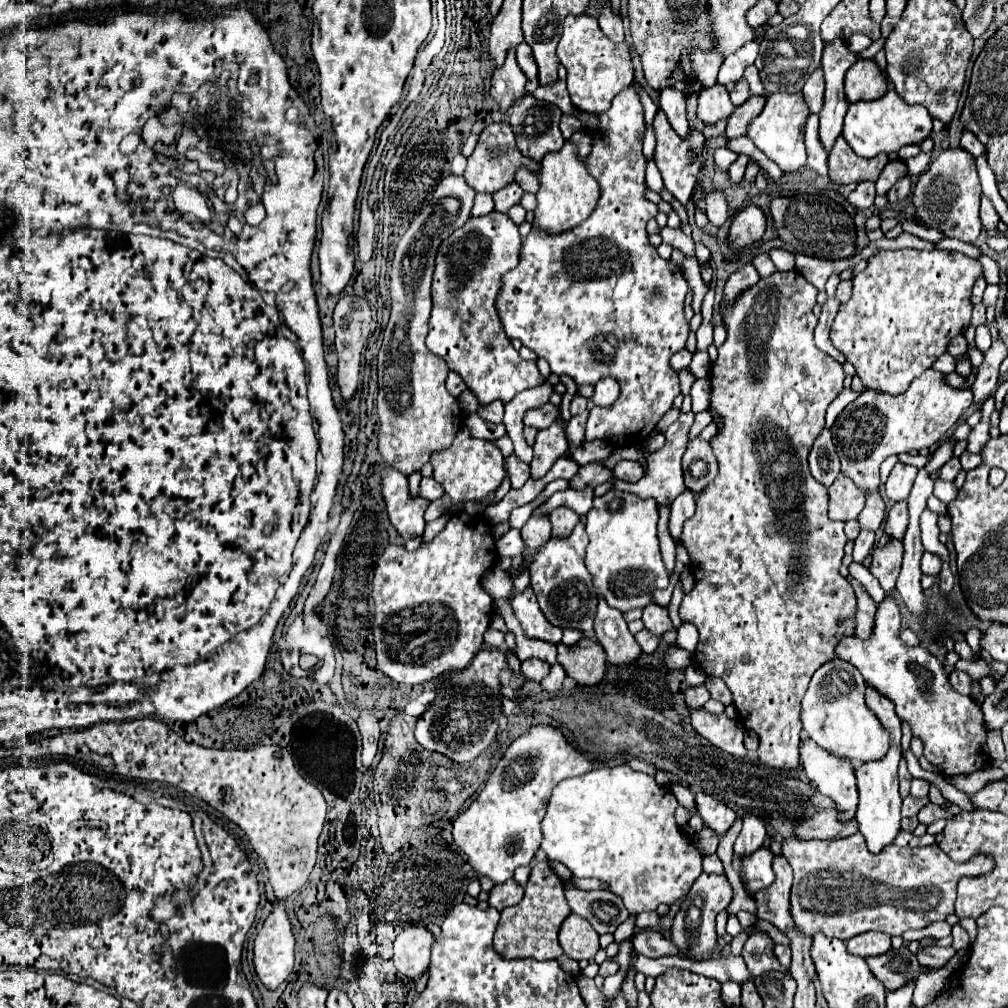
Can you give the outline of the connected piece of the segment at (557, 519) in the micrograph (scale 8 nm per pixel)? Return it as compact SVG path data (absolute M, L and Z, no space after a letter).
M557 508L555 512L551 512L549 516L551 520L551 530L553 530L553 538L557 536L569 536L573 532L573 528L579 522L579 516L571 510L571 508Z

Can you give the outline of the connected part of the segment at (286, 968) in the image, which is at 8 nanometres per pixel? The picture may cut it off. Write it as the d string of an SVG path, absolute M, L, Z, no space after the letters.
M277 904L253 944L253 964L263 986L273 990L291 974L293 946L295 938L291 934L289 918L283 910L283 904Z

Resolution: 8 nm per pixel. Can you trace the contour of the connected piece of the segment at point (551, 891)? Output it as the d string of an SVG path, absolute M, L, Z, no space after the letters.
M537 862L525 886L525 896L519 904L507 906L501 912L499 926L495 930L493 948L505 958L535 958L535 960L551 960L563 954L557 932L561 922L571 914L571 908L563 896L563 880L549 870L545 862Z

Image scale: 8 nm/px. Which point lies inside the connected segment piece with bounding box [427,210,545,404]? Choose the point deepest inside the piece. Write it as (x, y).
(465, 328)

